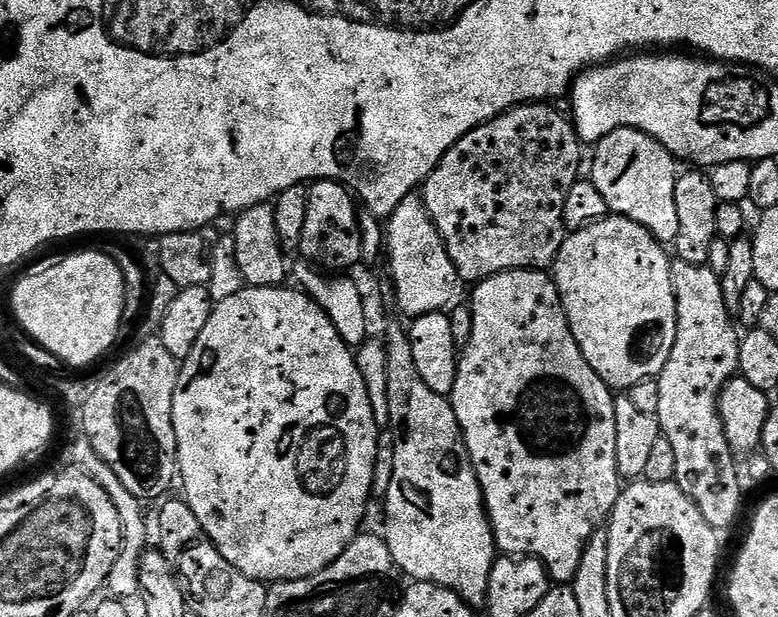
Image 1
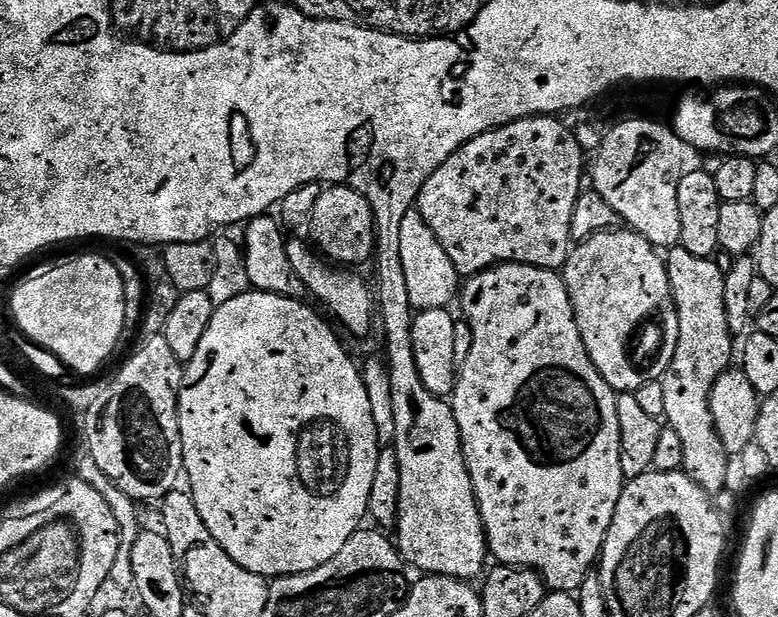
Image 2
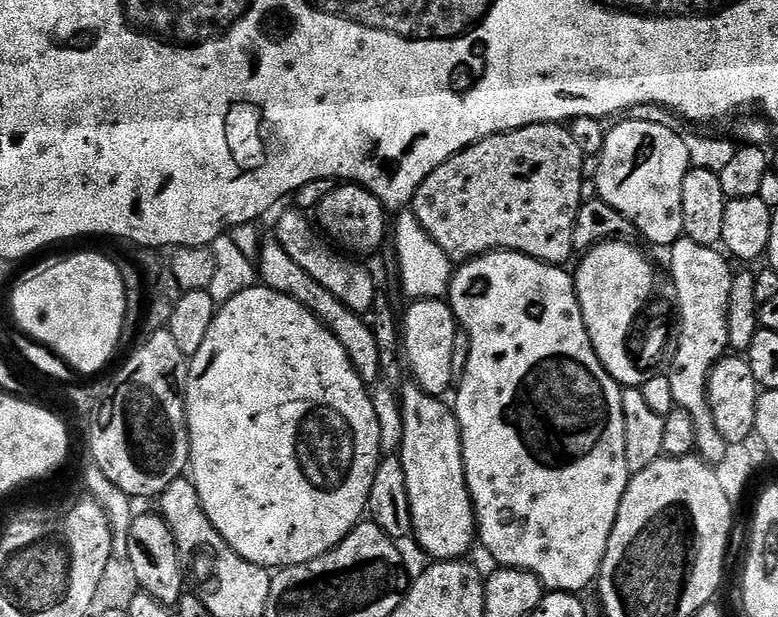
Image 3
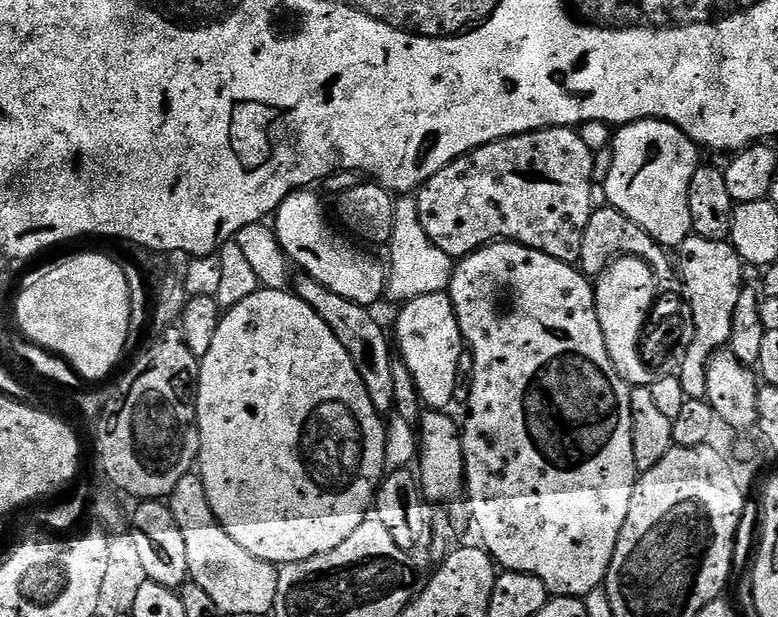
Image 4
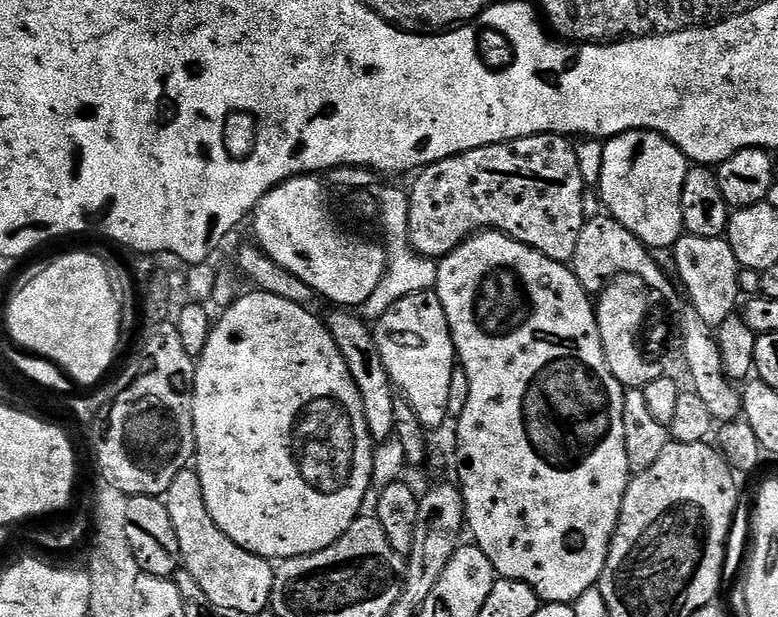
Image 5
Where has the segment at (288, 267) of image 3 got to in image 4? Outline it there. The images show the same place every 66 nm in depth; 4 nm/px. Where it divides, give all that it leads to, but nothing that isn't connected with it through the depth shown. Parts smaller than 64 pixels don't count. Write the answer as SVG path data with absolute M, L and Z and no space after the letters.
M300 278L296 288L294 287L294 294L302 302L306 302L306 306L310 306L314 314L318 314L322 322L326 322L326 326L330 326L334 338L342 342L346 354L350 354L350 362L354 362L354 370L358 370L358 378L362 378L362 386L368 391L368 397L372 400L377 413L388 412L392 407L391 364L394 358L388 354L389 337L388 340L384 337L379 322L368 313L371 311L363 304L355 304L342 298L342 294L334 294L329 288L311 278Z

